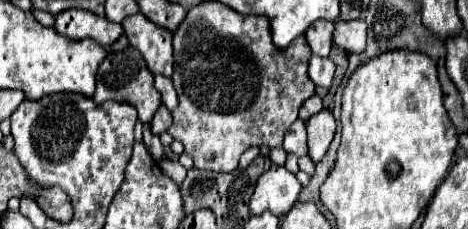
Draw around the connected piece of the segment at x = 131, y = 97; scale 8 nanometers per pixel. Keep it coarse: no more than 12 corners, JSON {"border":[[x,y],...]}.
{"border":[[141,52],[109,54],[93,100],[133,104],[141,122],[161,106]]}

